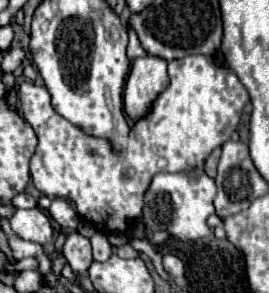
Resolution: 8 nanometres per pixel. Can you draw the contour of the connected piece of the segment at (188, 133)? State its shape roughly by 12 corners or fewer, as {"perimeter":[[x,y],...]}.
{"perimeter":[[201,54],[123,152],[19,86],[35,188],[103,234],[141,218],[157,172],[203,168],[249,94]]}

